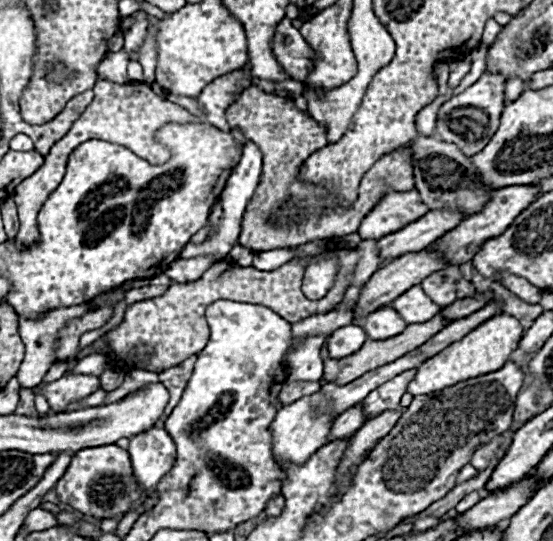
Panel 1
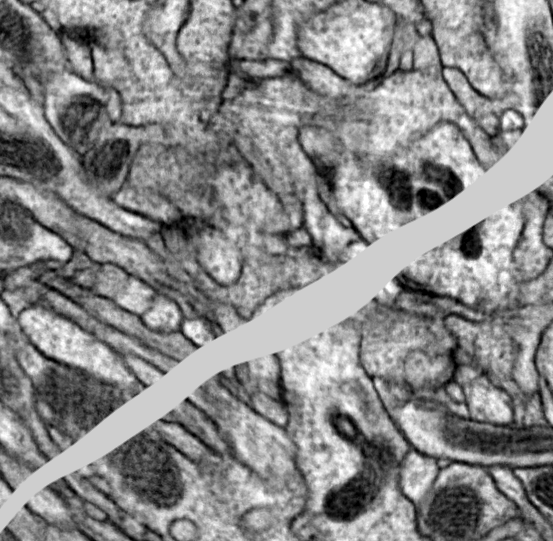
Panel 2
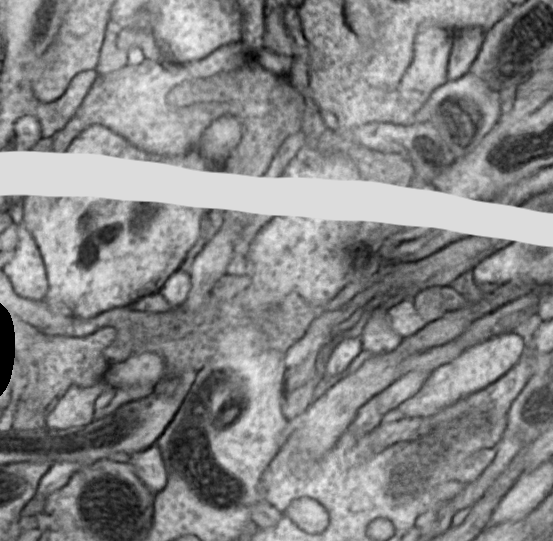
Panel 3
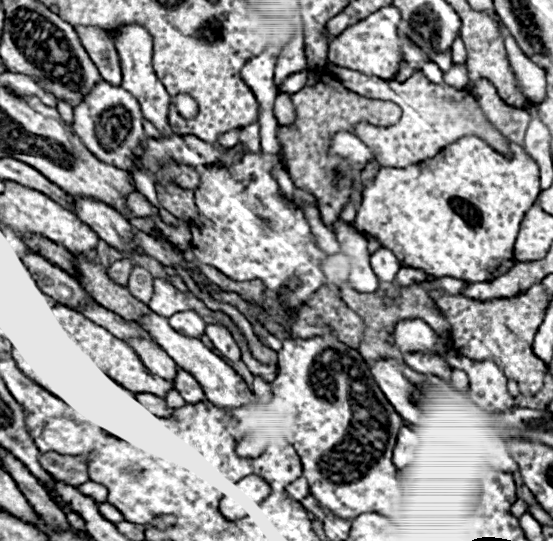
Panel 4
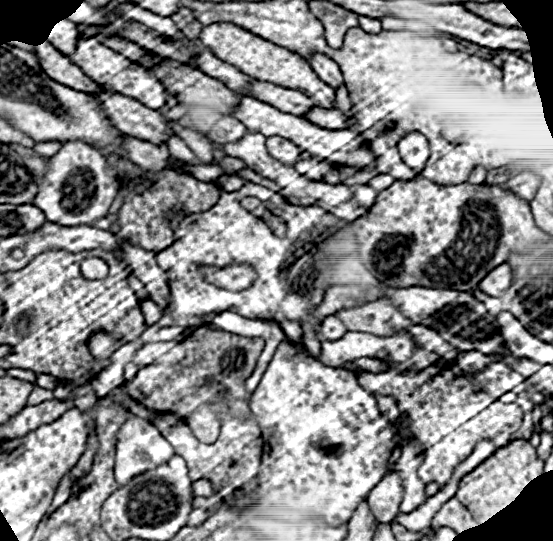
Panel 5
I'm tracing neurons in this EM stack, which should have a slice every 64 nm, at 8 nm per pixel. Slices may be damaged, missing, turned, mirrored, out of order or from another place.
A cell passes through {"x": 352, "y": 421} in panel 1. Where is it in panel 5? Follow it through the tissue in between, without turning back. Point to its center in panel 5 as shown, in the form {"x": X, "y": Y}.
{"x": 335, "y": 118}

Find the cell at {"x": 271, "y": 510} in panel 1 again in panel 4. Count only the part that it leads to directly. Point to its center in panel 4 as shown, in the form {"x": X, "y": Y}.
{"x": 297, "y": 490}

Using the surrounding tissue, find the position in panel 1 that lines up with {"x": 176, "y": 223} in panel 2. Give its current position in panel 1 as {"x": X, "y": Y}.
{"x": 365, "y": 238}

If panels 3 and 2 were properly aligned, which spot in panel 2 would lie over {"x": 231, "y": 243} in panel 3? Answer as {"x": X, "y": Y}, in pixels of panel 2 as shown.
{"x": 308, "y": 214}

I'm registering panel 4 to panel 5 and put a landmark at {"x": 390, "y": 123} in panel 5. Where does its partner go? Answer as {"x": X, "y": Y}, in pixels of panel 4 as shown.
{"x": 216, "y": 438}

